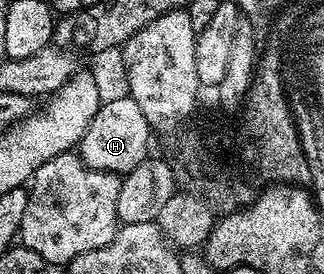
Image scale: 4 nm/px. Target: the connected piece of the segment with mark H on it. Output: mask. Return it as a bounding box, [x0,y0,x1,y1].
[78,95,150,175]

